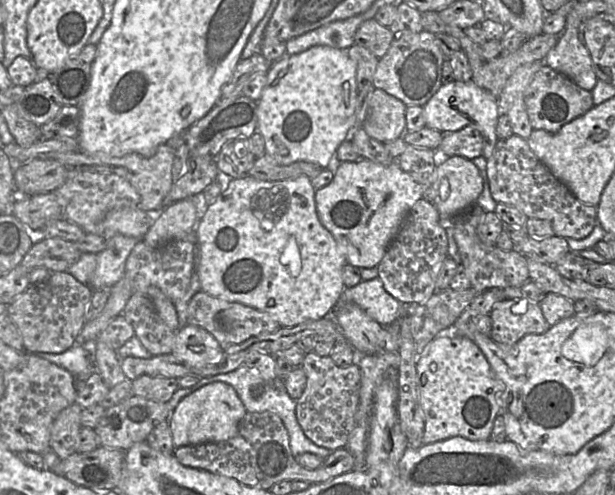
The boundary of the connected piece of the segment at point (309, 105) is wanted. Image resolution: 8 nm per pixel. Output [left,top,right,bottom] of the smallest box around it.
[257,45,358,169]

